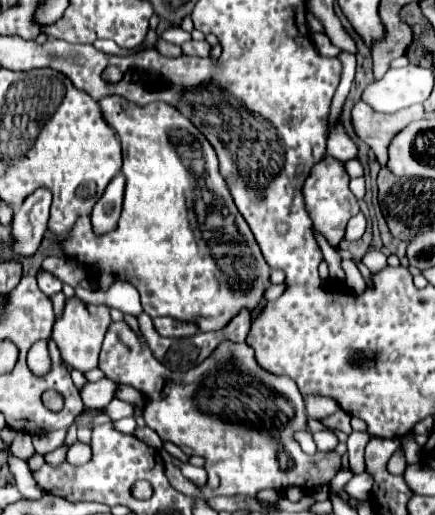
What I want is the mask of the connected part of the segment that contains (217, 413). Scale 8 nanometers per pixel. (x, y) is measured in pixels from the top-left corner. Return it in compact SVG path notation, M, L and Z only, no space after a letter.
M79 297L67 299L65 313L63 313L63 317L61 317L59 321L55 321L55 327L53 327L53 341L57 343L57 347L59 347L61 355L63 355L63 361L67 361L73 369L79 369L81 373L85 373L85 371L89 371L89 369L93 369L93 367L98 367L99 364L99 369L105 373L107 379L111 379L111 381L115 381L115 383L131 385L131 387L139 389L146 399L150 399L145 404L144 414L147 414L147 417L151 418L151 423L147 422L149 420L147 420L144 415L146 425L151 425L151 429L157 431L157 435L159 435L161 439L175 443L183 453L201 455L201 457L207 461L205 467L207 467L207 475L209 475L209 487L203 487L203 489L197 493L199 497L203 497L203 499L211 499L211 497L217 497L217 495L227 495L227 497L231 497L231 495L249 495L249 497L255 497L255 495L257 495L259 491L263 491L263 489L277 489L277 491L281 491L281 487L285 489L285 487L289 487L289 485L317 487L317 485L329 483L329 481L335 477L335 473L340 470L341 456L335 450L315 455L315 457L309 457L309 455L305 455L305 453L301 451L301 447L293 435L295 435L297 431L309 431L309 427L307 427L307 415L305 415L305 407L303 407L303 397L301 397L299 389L295 387L295 383L291 383L291 379L279 377L279 375L271 375L269 371L263 371L263 367L259 367L259 363L255 363L255 355L253 355L253 351L251 351L251 347L249 347L247 343L221 343L221 345L219 345L203 363L199 363L197 367L193 367L193 369L189 369L189 371L183 371L183 373L181 373L181 371L172 371L151 355L151 349L139 339L139 335L137 335L127 323L111 323L112 319L109 314L109 306L103 304L94 307L96 307L94 309L97 310L92 313L96 313L94 317L100 316L100 319L89 329L87 325L87 303L83 303Z

